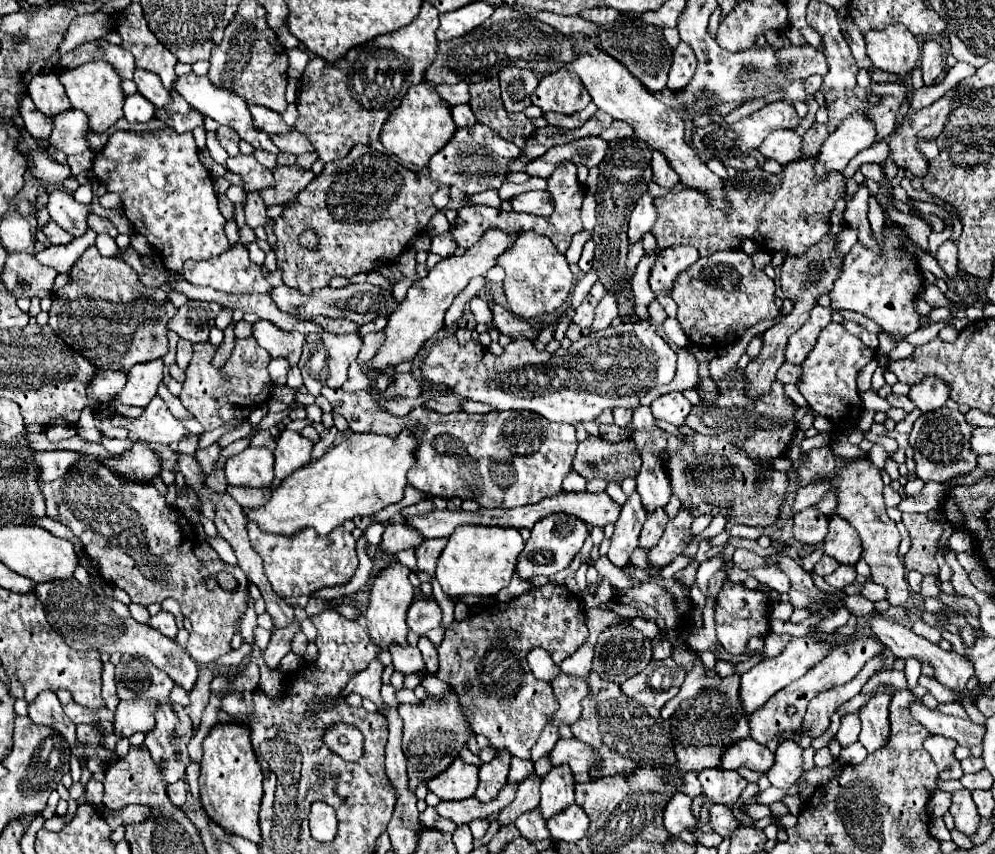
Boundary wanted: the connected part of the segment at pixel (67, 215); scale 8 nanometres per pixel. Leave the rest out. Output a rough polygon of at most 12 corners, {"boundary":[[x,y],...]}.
{"boundary":[[67,191],[49,193],[49,215],[79,237],[87,231],[87,205]]}

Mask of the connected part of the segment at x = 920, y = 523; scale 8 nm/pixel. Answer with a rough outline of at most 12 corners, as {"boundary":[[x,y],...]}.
{"boundary":[[903,513],[911,533],[905,569],[937,575],[942,525]]}

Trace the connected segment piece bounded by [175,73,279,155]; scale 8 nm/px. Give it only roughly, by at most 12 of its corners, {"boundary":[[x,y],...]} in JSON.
{"boundary":[[205,75],[179,77],[191,107],[231,127],[253,147],[279,153],[271,135],[253,125],[239,95],[213,87]]}

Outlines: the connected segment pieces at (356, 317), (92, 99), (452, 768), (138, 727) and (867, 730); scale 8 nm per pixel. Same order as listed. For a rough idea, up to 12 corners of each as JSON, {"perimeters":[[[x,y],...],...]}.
{"perimeters":[[[373,283],[309,295],[273,289],[281,311],[357,325],[389,317],[399,301]],[[91,61],[59,79],[71,105],[103,133],[123,117],[111,63]],[[457,757],[429,779],[429,789],[445,801],[475,795],[477,773]],[[121,701],[113,731],[101,735],[101,747],[115,749],[123,737],[155,727],[157,703]],[[891,691],[875,695],[857,711],[859,741],[869,753],[889,735]]]}

